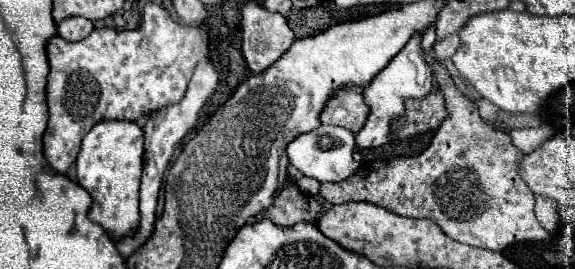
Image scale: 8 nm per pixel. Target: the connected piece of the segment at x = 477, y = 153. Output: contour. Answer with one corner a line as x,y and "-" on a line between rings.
433,60
433,68
435,68
435,78
437,78
437,88
445,98
447,118
435,132
429,148
421,152
419,156
399,156
399,158
389,158
389,160
379,160
379,162
367,162
351,178
343,182
321,184
319,194
331,204
365,200
401,216
431,218
453,240
459,240
463,244
477,246
477,248
487,248
493,252
501,252
513,246
515,242
551,240
553,236
537,222
533,214
535,198
521,178
519,168
521,168
521,160
525,158
525,152
521,152
511,142
511,136
507,132
499,132
481,120
475,104
457,90
449,70
441,62

